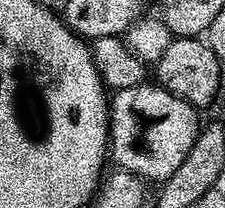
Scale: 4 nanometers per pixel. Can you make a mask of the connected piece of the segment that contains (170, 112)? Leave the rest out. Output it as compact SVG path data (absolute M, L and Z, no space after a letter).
M145 84L134 88L122 88L111 95L108 107L108 154L117 163L119 169L127 174L135 174L145 183L163 184L174 176L174 171L182 165L182 160L194 148L194 140L200 135L202 119L199 118L197 107L191 106L186 100L166 92L161 86Z

